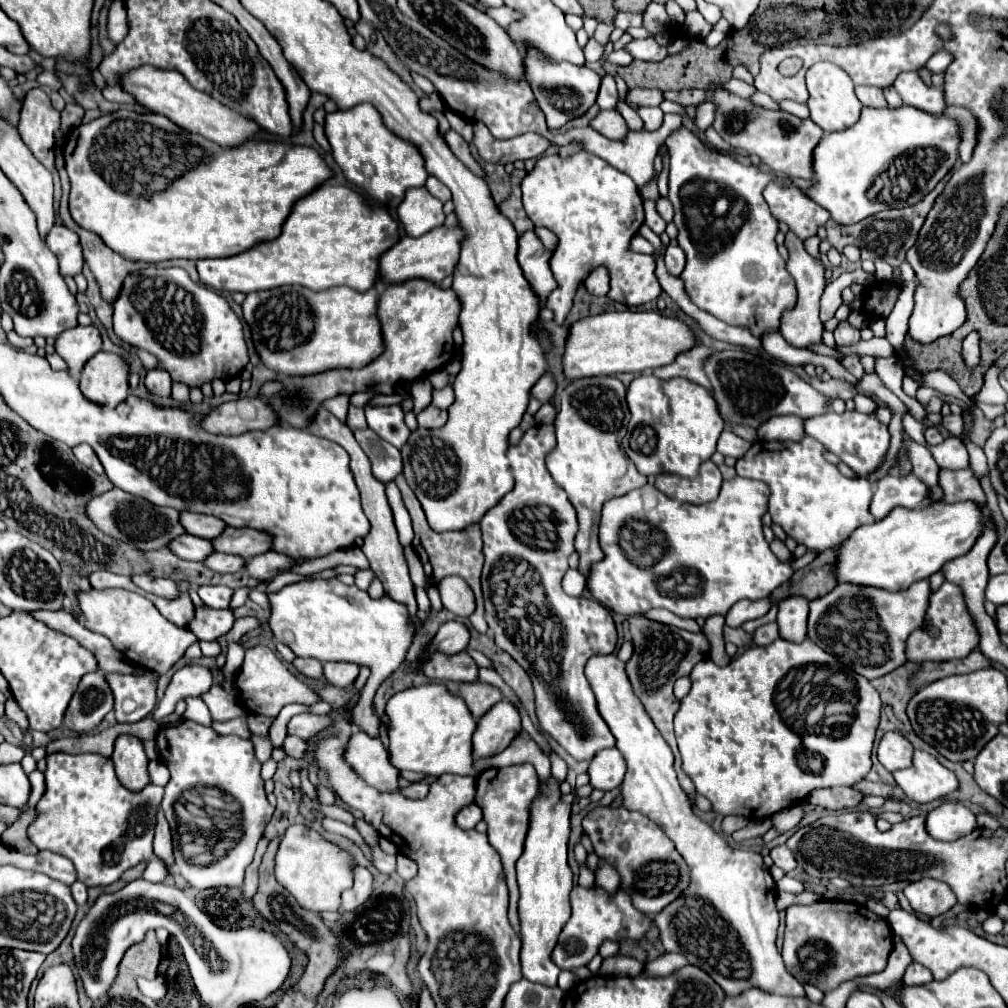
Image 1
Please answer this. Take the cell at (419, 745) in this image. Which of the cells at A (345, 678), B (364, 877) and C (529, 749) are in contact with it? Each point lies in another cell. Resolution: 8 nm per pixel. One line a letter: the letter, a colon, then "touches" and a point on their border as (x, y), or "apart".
A: apart
B: apart
C: touches (475, 768)

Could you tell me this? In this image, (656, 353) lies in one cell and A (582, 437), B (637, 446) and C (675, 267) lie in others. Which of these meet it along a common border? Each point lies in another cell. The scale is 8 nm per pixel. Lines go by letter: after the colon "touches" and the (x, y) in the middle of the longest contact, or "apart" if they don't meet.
A: touches (594, 375)
B: touches (642, 373)
C: apart

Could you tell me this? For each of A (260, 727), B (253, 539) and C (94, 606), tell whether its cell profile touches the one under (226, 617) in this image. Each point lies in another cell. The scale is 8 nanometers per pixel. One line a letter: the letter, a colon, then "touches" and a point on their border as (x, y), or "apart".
A: apart
B: apart
C: touches (192, 632)

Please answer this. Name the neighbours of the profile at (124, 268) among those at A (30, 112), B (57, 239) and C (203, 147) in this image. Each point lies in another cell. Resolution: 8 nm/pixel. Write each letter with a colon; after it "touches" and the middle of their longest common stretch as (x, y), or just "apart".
A: touches (61, 186)
B: touches (79, 240)
C: touches (91, 229)

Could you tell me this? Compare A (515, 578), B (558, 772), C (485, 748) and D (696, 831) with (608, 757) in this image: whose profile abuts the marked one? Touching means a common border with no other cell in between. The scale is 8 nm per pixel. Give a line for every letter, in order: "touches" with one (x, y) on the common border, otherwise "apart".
A: touches (601, 750)
B: apart
C: apart
D: touches (625, 762)

